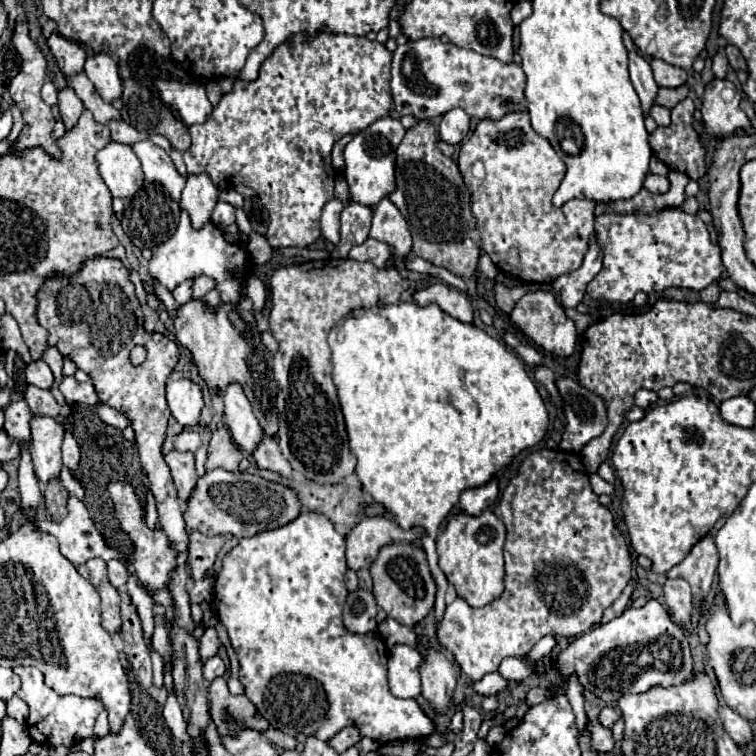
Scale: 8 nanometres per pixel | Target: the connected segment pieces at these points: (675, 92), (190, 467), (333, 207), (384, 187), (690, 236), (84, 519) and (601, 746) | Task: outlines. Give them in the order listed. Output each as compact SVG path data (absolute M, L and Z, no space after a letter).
M687 85L673 87L673 89L659 89L659 91L657 91L655 101L657 101L659 105L663 105L663 107L671 109L671 107L675 107L681 99L685 99L685 97L687 97L687 91L689 91L689 87L687 87Z
M171 451L165 455L165 461L171 469L171 477L177 489L177 495L183 503L189 501L193 489L195 489L195 481L199 479L195 473L195 459L193 453L179 453L179 451Z
M331 199L325 209L323 209L323 215L321 215L321 231L323 231L323 237L331 243L337 243L339 241L339 215L343 211L343 203L337 201L337 199Z
M383 117L353 137L345 147L345 179L351 201L375 207L383 197L395 191L395 151L403 137L405 127L393 117Z
M667 207L655 215L605 213L595 219L597 245L603 251L603 267L587 285L593 299L629 303L637 291L663 291L667 287L705 289L723 273L721 249L709 239L705 223L681 207Z
M69 495L69 499L67 499L67 509L69 509L69 515L67 515L63 521L53 523L53 521L47 521L45 517L41 517L41 519L37 521L35 527L37 527L39 531L45 531L45 533L55 535L57 541L61 543L61 553L63 553L73 565L81 565L81 563L85 563L87 559L93 559L93 557L101 557L101 559L105 559L105 562L108 562L111 559L125 559L128 561L128 571L137 579L131 559L117 550L109 549L109 547L105 545L103 537L99 535L99 531L95 529L93 521L91 521L91 517L89 517L89 511L87 511L85 503L83 503L81 499L77 499L75 495Z
M589 719L587 721L587 731L591 733L591 743L593 743L593 749L599 751L599 753L607 753L613 749L613 735L611 735L611 729L599 725L597 719Z

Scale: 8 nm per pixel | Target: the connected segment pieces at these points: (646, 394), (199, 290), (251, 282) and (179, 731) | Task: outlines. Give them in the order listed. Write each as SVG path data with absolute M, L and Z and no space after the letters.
M641 389L641 391L637 391L637 393L635 393L635 405L637 405L637 407L649 409L649 407L653 407L657 401L659 401L659 397L657 397L657 393L655 393L655 391Z
M199 277L199 279L195 281L195 285L192 287L193 297L199 299L199 297L207 295L213 287L215 287L215 281L211 281L211 277Z
M255 275L247 279L247 296L253 301L254 315L261 312L267 298L266 284Z
M165 671L163 673L163 681L165 681L165 689L167 689L167 703L163 707L163 717L165 717L165 723L167 727L173 731L173 735L185 745L185 749L189 753L193 753L193 745L191 745L191 737L185 729L185 719L181 715L181 707L179 707L179 701L173 693L173 677L171 677L171 671Z

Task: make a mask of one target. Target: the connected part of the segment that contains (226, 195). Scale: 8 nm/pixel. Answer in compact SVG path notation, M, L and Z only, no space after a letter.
M225 189L219 193L219 201L231 203L233 207L243 207L243 197L235 189Z

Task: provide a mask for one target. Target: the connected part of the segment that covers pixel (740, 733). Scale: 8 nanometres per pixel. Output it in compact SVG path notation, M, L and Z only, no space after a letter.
M721 707L719 709L719 717L721 717L721 723L725 727L725 731L731 735L731 739L737 743L737 745L747 745L753 741L753 729L751 729L751 723L743 717L739 717L733 709L729 707Z

